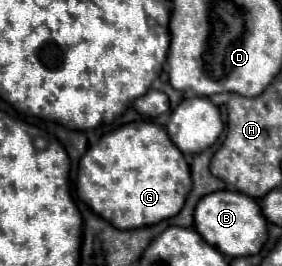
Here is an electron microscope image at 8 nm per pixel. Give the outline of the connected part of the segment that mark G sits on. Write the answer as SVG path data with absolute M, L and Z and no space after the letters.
M138 120L120 126L80 158L78 198L120 230L142 228L172 218L192 188L190 168L166 136L164 126Z

